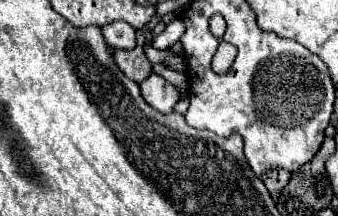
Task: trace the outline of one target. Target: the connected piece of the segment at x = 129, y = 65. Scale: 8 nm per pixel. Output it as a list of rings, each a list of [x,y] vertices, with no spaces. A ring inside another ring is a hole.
[[[142,30],[136,31],[137,36],[137,46],[133,50],[115,50],[113,56],[115,56],[115,62],[119,66],[119,70],[135,80],[135,82],[143,82],[153,70],[151,70],[151,62],[147,60],[145,52],[143,50],[144,46],[144,33]]]

